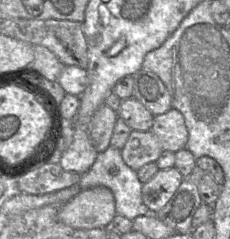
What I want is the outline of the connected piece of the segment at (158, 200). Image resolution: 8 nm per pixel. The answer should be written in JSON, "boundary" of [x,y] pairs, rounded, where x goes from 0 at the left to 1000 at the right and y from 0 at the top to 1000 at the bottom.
{"boundary":[[[761,703],[691,711],[617,774],[617,837],[652,891],[696,883],[752,824],[800,741]]]}

